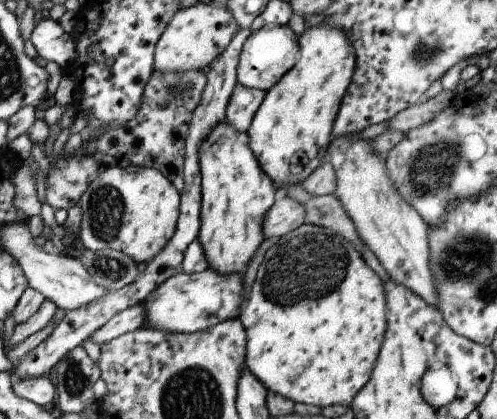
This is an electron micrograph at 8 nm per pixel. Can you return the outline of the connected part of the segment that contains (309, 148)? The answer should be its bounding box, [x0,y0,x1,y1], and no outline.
[246,25,356,191]

